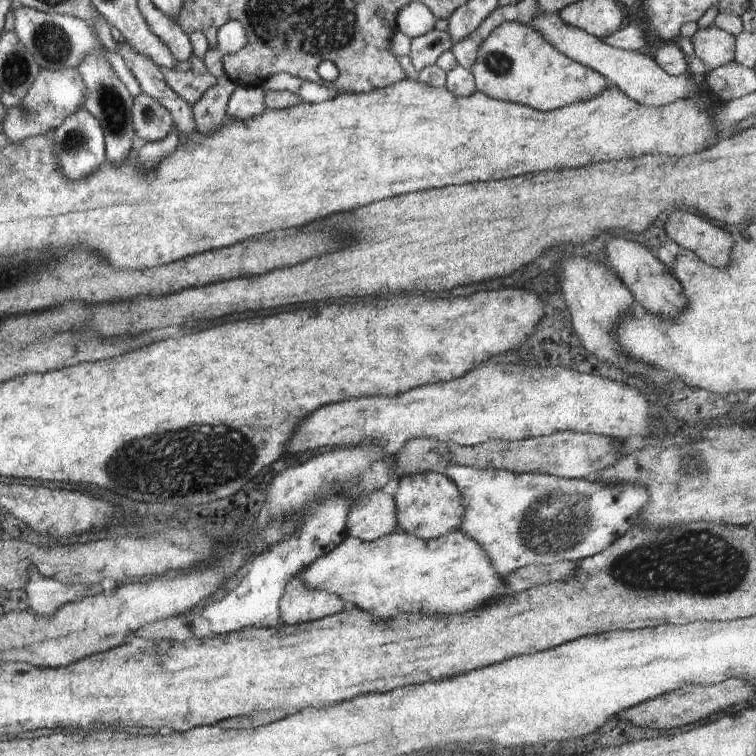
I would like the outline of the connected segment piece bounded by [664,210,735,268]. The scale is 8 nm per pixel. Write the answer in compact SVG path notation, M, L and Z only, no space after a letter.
M680 210L671 211L664 228L670 240L693 252L702 262L713 267L728 266L735 241L726 230L702 216Z

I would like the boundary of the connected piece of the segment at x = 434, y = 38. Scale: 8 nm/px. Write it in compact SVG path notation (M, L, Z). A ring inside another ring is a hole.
M430 30L411 40L410 60L416 70L436 65L437 58L453 47L448 31Z

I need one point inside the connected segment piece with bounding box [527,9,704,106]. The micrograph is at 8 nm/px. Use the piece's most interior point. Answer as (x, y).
(637, 75)

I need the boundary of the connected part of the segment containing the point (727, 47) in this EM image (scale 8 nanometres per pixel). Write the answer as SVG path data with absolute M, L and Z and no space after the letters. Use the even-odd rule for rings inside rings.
M716 24L698 30L690 39L696 56L702 60L706 72L734 61L735 36L718 28Z

